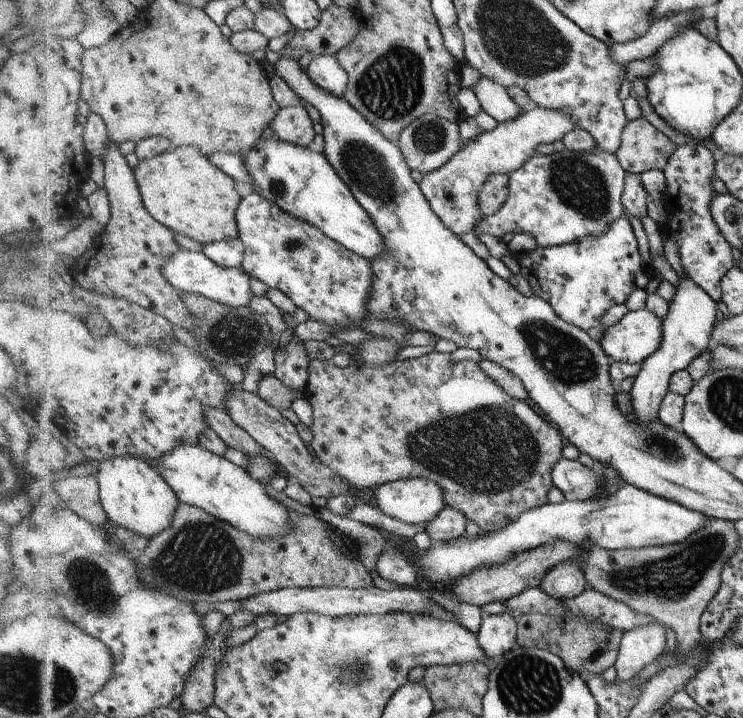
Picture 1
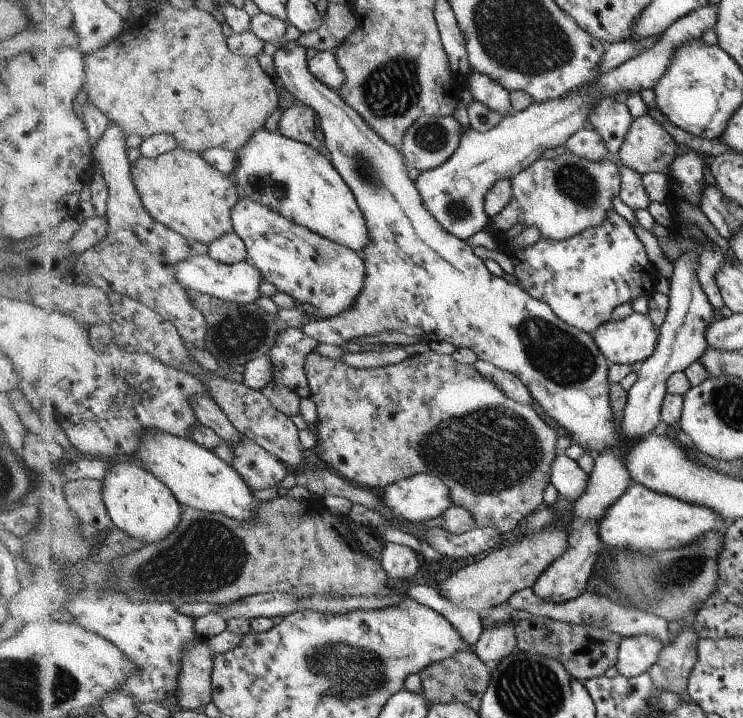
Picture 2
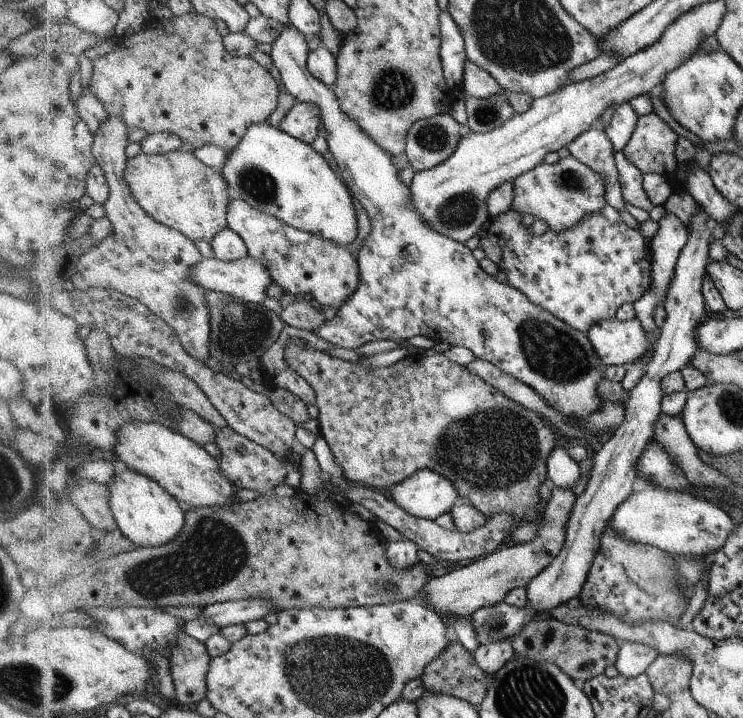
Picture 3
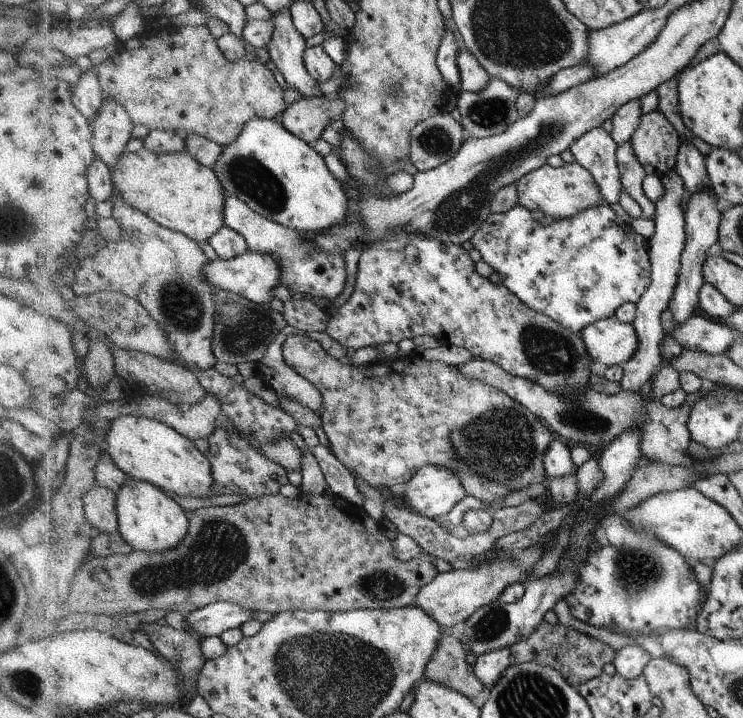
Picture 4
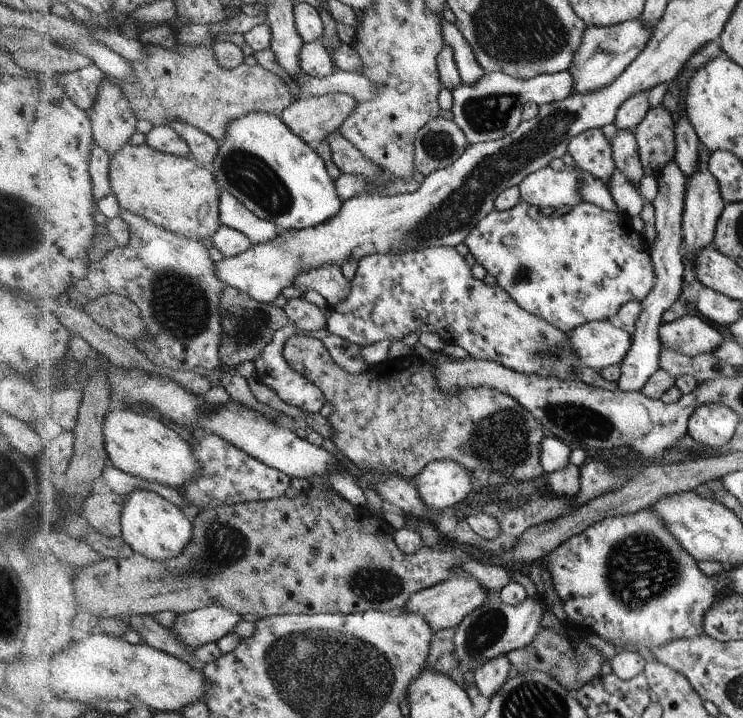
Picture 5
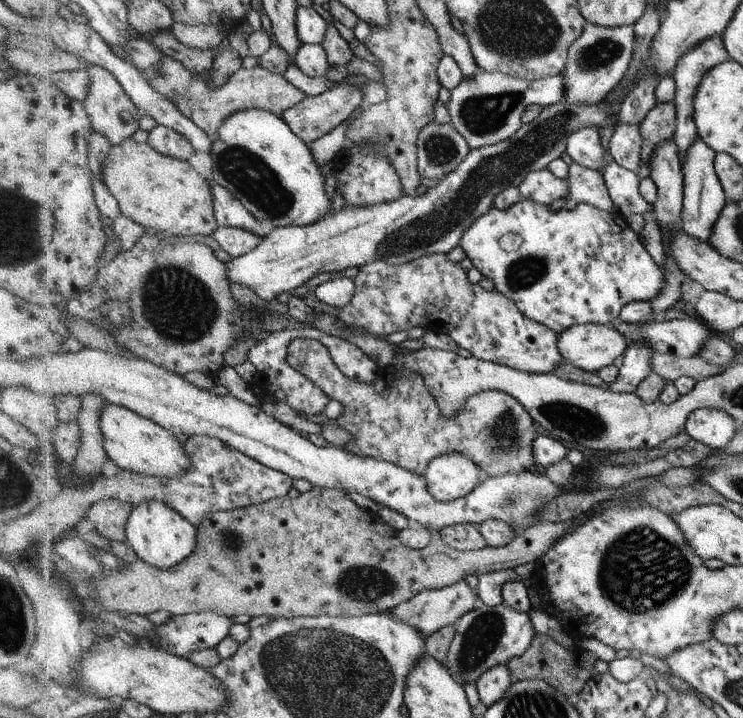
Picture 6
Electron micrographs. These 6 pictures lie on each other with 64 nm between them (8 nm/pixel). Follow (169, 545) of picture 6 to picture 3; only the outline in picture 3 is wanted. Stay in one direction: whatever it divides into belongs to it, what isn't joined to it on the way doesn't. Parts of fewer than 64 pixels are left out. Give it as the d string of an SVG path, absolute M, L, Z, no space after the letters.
M128 468L110 486L111 505L119 528L137 547L164 547L173 543L187 525L187 507L153 478Z

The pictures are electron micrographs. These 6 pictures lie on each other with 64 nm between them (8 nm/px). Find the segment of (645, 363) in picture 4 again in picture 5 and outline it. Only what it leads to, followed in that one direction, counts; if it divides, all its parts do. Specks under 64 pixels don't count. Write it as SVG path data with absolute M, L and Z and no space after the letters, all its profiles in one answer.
M675 160L670 161L656 177L659 182L659 192L652 204L656 210L655 227L657 237L653 250L653 267L656 271L657 282L653 292L641 301L643 309L632 332L633 344L619 365L621 373L615 382L617 388L623 391L640 391L641 386L659 369L659 354L662 346L659 336L659 326L663 324L662 314L681 298L684 280L683 248L683 202L687 189L687 176L680 170Z

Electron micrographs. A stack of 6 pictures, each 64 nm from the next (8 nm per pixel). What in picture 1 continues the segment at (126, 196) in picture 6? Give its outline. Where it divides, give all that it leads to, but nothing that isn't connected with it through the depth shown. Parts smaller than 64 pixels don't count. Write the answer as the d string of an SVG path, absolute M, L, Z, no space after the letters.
M198 147L172 148L156 158L144 159L136 167L135 173L148 210L154 215L154 218L177 233L189 236L204 246L208 243L241 236L237 212L241 208L243 198L238 190L237 180L216 166L209 155L205 155Z

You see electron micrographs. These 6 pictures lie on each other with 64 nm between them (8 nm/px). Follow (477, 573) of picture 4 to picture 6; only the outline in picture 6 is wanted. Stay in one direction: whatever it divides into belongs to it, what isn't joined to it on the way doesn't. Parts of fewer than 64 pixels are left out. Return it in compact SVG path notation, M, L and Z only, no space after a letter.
M461 580L449 587L422 591L416 597L403 602L396 609L392 609L388 616L392 616L392 620L402 620L404 623L413 624L428 641L431 634L444 629L445 626L456 624L460 618L474 609L474 602L478 598L477 593L477 590L470 588L465 580Z

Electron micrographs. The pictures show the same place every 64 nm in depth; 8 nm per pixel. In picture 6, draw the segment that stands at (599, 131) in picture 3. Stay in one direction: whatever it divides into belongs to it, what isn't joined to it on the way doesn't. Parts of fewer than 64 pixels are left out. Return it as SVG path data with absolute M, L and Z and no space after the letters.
M586 127L570 135L565 151L573 162L597 171L599 168L604 169L610 160L609 154L602 147L600 133L596 127Z

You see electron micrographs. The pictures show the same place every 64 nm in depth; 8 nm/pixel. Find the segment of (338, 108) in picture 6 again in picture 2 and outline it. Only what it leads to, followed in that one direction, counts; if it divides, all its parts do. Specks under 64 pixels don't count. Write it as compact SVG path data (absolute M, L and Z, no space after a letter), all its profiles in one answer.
M292 105L282 115L279 130L291 139L311 145L316 140L316 115L308 105Z

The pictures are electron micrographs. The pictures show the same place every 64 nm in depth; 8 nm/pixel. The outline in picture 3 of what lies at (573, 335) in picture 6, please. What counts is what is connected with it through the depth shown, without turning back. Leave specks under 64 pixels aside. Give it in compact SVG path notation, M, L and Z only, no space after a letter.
M606 319L586 332L604 365L626 365L646 356L652 348L640 319Z

